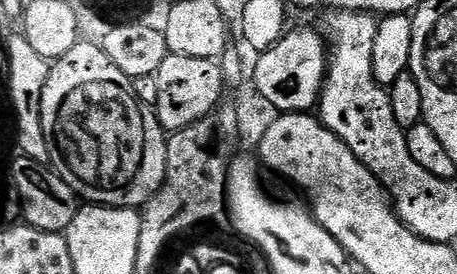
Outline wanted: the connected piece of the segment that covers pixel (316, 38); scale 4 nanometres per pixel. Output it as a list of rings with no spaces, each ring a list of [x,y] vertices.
[[[291,28],[286,36],[281,37],[271,49],[259,55],[254,83],[265,99],[268,99],[278,109],[279,114],[305,113],[317,106],[322,84],[325,83],[328,72],[328,42],[317,28],[314,29]]]

